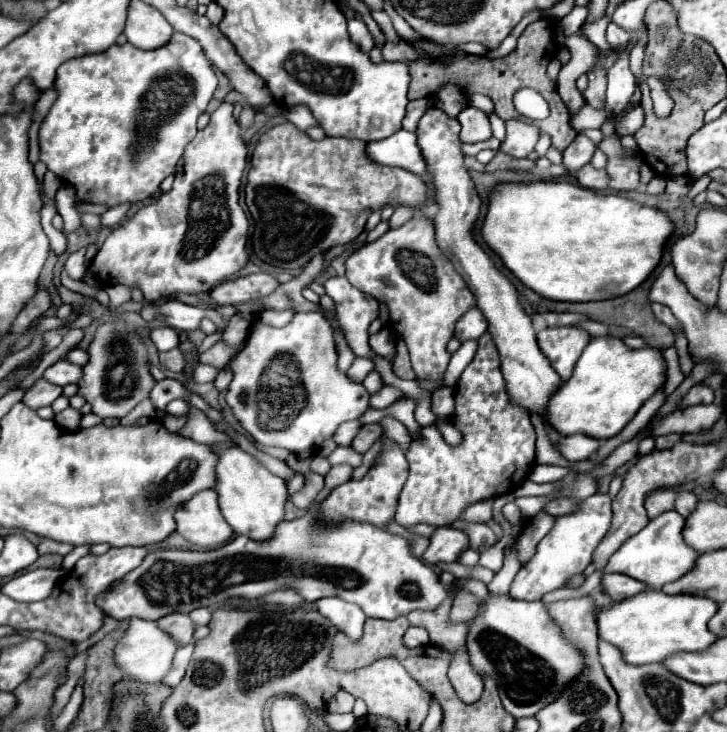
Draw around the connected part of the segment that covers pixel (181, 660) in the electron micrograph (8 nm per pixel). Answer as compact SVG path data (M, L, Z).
M181 650L181 652L177 654L175 662L173 662L171 672L167 674L167 678L165 678L163 682L167 682L169 686L177 686L177 684L183 680L183 676L185 676L185 668L187 668L187 654Z

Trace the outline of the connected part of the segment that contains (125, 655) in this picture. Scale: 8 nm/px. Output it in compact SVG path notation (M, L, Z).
M133 618L129 630L125 632L125 636L119 640L115 648L115 658L117 664L123 668L125 676L133 676L143 682L159 682L169 672L177 648L179 644L167 632L163 632L155 620Z

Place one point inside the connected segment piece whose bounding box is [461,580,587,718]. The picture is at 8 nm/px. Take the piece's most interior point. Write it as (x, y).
(518, 644)

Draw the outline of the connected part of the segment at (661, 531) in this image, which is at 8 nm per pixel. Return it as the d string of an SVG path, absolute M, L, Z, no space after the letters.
M663 512L657 518L653 518L647 528L643 528L639 534L631 536L611 558L609 564L603 570L595 571L591 576L588 576L581 587L578 589L570 589L566 587L559 588L552 592L545 594L542 598L544 603L552 603L556 600L570 599L574 597L582 597L590 594L593 590L597 589L601 584L601 578L604 574L609 572L621 572L627 574L635 580L645 582L651 590L661 590L663 584L667 582L675 582L681 576L685 576L689 570L693 570L699 552L689 548L683 540L683 528L685 528L685 518L675 512Z

